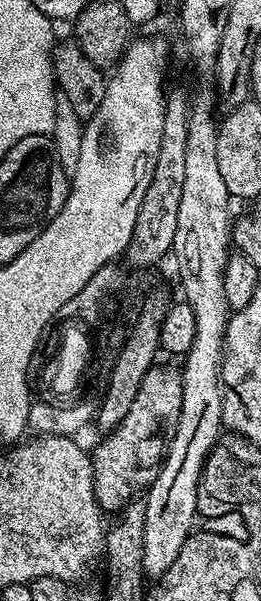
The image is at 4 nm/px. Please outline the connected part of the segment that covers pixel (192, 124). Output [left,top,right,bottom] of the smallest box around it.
[142,89,232,580]

